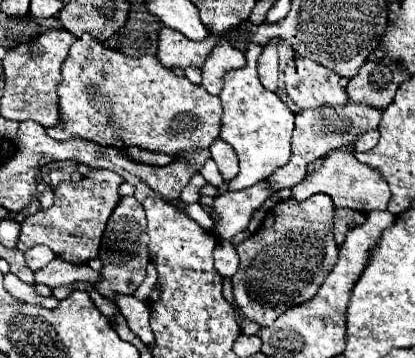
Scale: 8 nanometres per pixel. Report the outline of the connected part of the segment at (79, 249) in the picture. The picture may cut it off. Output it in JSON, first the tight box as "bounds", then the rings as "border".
{"bounds":[16,169,124,265],"border":[[[90,169],[78,183],[62,181],[54,189],[54,205],[50,209],[40,209],[34,215],[28,215],[20,223],[22,229],[16,249],[26,251],[34,245],[48,245],[56,253],[56,257],[68,263],[74,265],[88,263],[98,255],[106,221],[116,209],[116,203],[120,201],[118,187],[122,183],[124,177],[110,169]]]}

